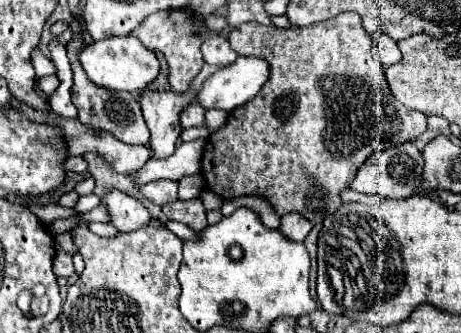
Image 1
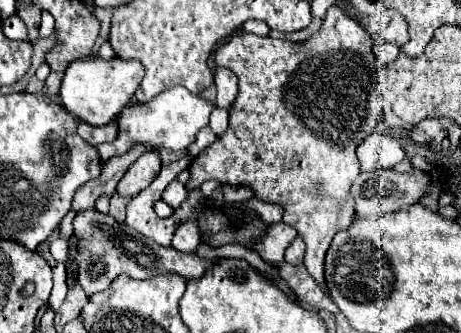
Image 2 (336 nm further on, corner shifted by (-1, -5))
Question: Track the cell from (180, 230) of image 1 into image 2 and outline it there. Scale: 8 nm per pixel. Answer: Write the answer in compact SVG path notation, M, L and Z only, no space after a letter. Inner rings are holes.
M280 221L268 227L266 237L254 247L254 251L272 265L280 265L284 263L284 251L286 247L294 241L294 237L298 237L298 231L294 227L290 227L288 223Z

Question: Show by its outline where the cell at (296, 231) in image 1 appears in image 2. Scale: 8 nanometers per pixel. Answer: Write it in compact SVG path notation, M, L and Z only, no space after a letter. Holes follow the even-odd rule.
M296 237L290 247L286 249L286 263L290 265L302 265L304 263L304 241Z

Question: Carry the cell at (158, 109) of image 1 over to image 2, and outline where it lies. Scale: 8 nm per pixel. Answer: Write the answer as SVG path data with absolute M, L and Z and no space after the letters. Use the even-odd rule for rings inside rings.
M150 151L144 153L138 161L134 161L130 165L130 169L126 171L126 175L120 179L116 193L122 197L134 197L138 195L146 185L152 183L152 179L158 175L160 171L160 155Z

